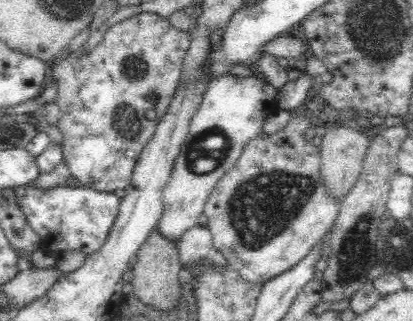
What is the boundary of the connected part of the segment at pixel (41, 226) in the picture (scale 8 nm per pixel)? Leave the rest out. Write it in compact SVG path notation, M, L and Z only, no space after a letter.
M68 184L58 188L18 187L16 195L30 225L40 235L40 242L44 242L41 248L58 256L65 250L80 249L87 255L98 250L118 216L121 201L114 192Z

